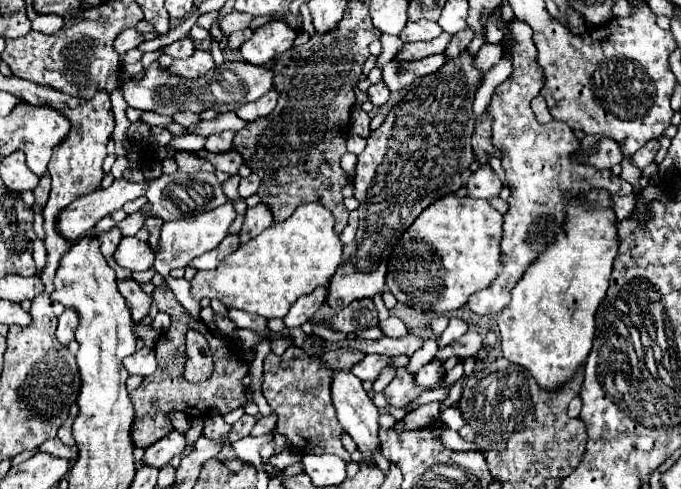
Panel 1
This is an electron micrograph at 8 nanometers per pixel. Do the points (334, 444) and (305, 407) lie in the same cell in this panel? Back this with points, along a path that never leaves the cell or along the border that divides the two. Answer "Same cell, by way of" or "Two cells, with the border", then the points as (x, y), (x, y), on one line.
Same cell, by way of (318, 428)

